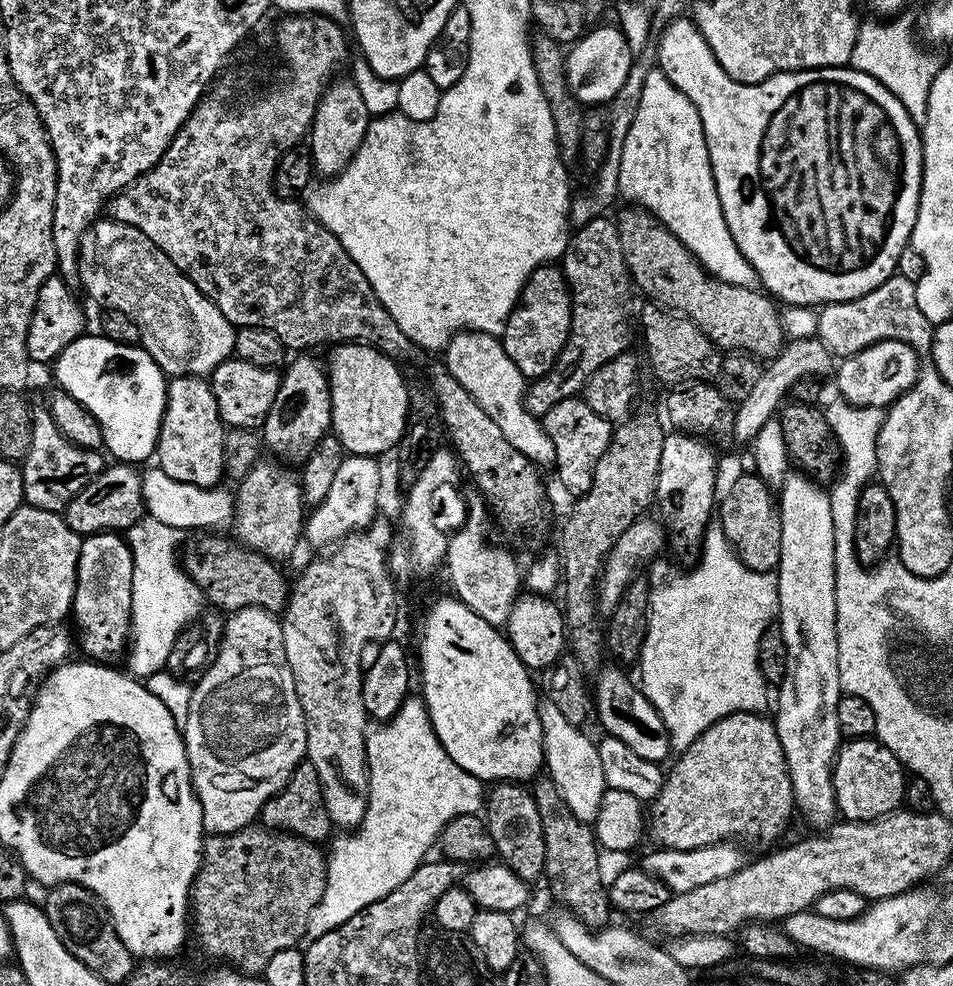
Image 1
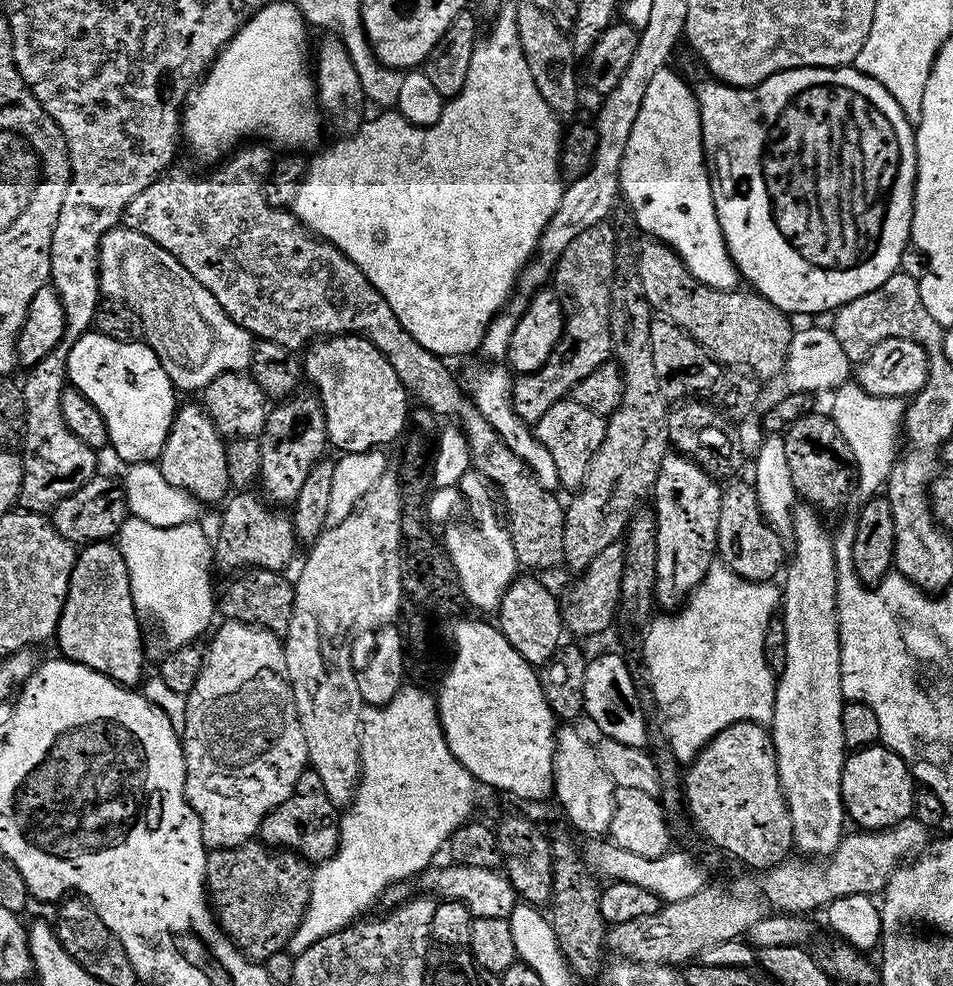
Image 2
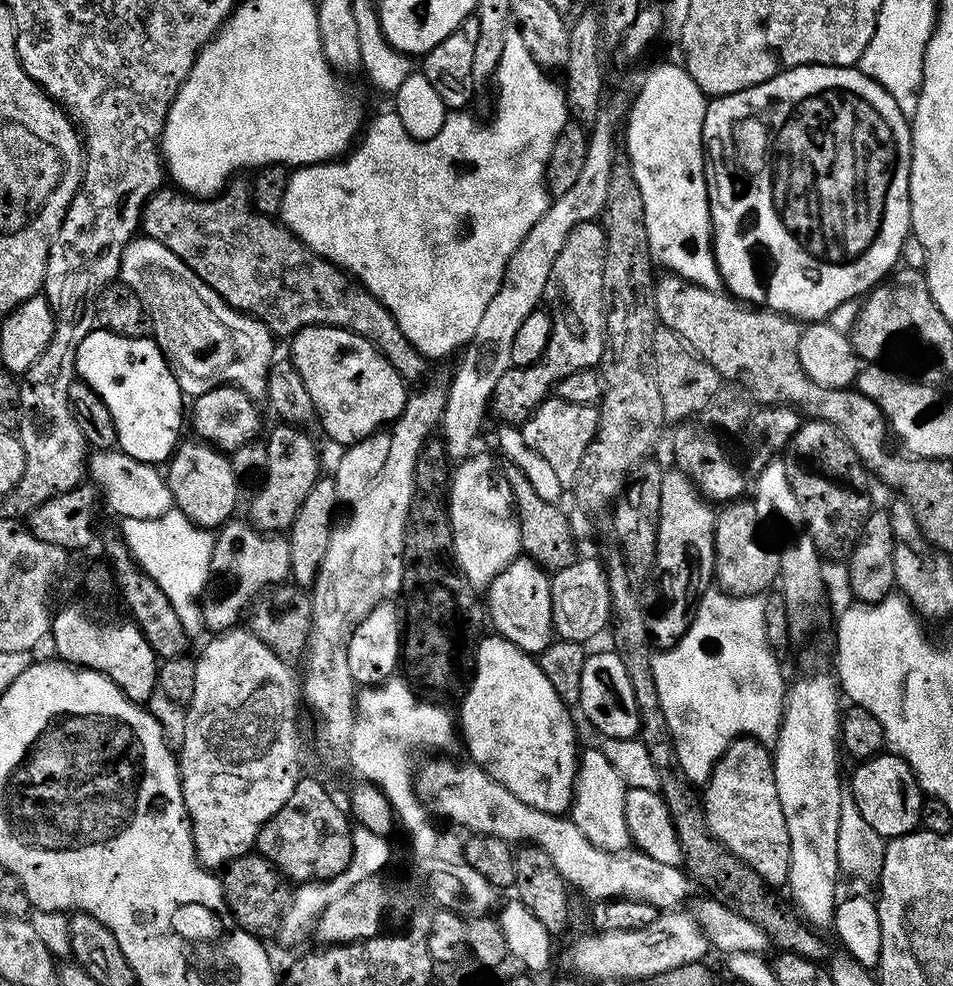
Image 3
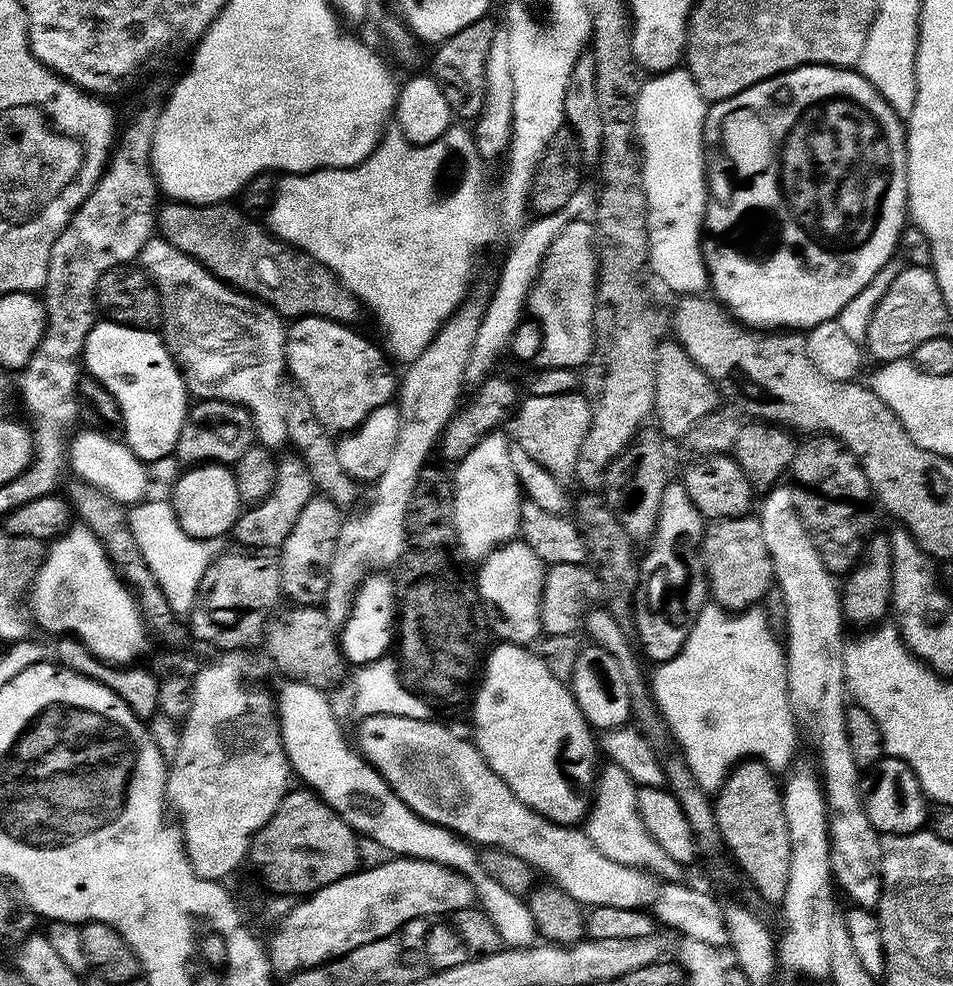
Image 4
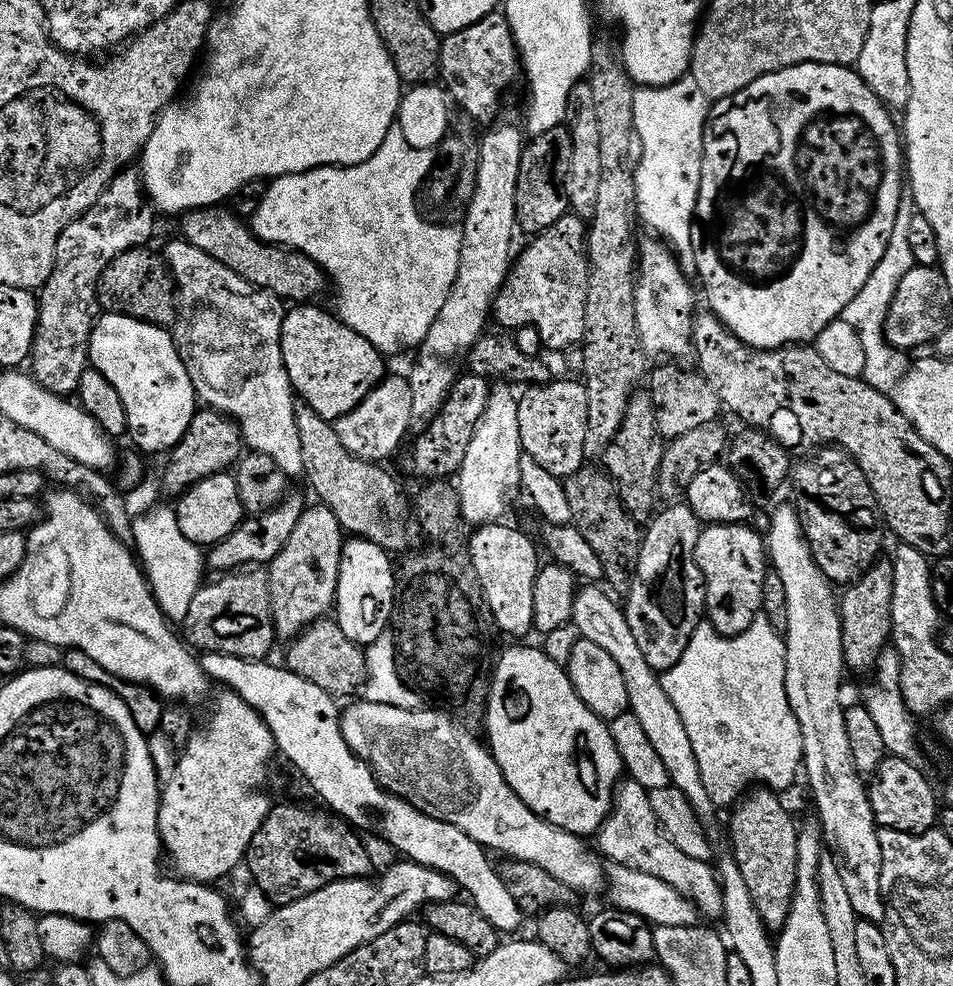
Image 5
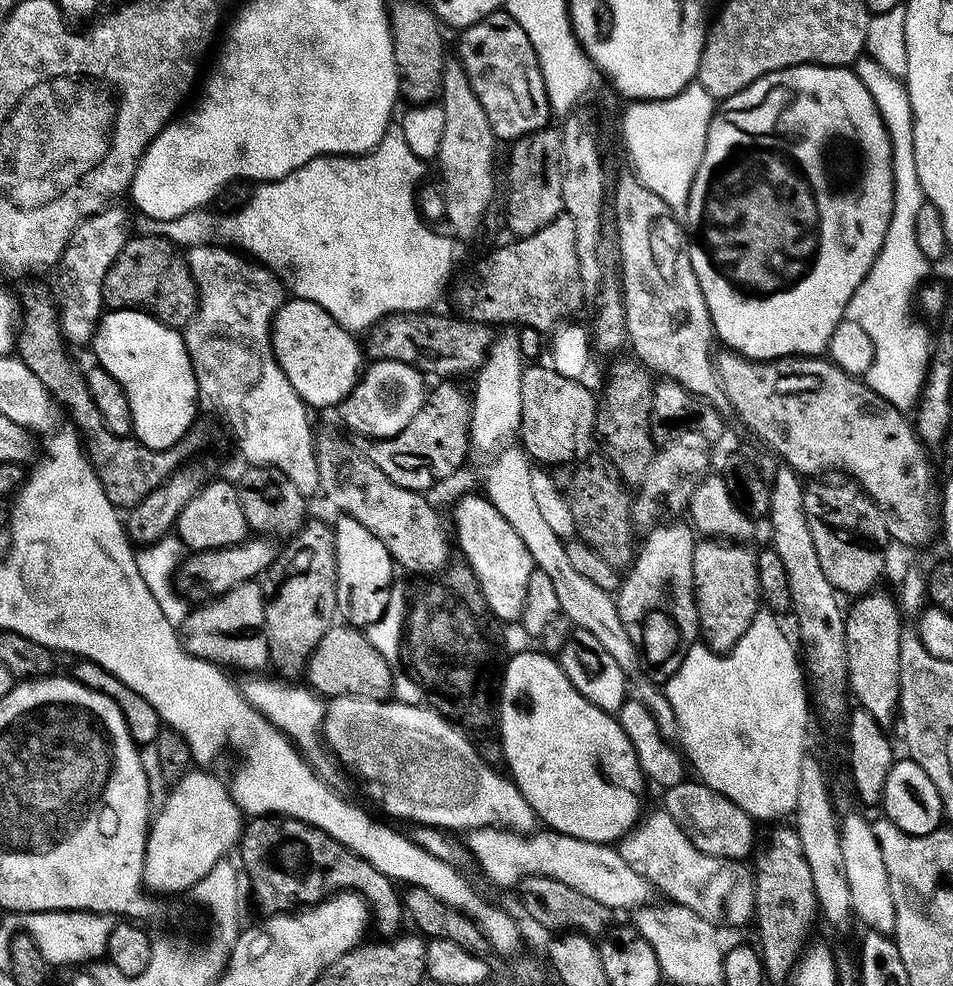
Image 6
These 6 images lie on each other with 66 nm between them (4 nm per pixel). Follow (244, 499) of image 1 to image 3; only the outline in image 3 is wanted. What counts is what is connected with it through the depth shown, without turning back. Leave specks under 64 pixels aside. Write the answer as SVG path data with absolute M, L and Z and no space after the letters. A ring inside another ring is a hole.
M244 518L227 520L220 525L215 537L210 558L210 587L202 611L205 629L209 633L219 634L237 627L241 623L240 611L244 607L247 609L261 592L289 579L291 560L287 535L262 532Z

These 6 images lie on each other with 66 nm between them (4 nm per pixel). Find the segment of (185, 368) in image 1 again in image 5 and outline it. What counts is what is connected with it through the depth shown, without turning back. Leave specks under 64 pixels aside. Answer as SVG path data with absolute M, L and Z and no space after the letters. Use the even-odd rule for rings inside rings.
M175 238L162 249L162 257L167 270L175 284L175 303L178 305L176 310L176 319L170 325L172 333L172 341L178 350L178 358L182 358L182 366L186 366L186 374L190 374L190 382L194 386L197 397L207 407L215 408L216 411L224 413L225 416L231 416L240 428L240 439L251 451L261 452L270 458L274 458L274 462L278 462L278 466L284 471L284 475L289 478L298 477L303 473L302 449L299 445L298 426L295 425L295 408L297 401L294 399L292 391L292 383L286 374L286 366L282 362L282 346L280 345L280 327L284 321L286 311L285 301L281 300L269 290L269 288L258 288L246 278L242 278L238 274L234 274L234 270L230 270L228 266L222 266L222 262L218 262L214 258L210 258L210 254L206 254L206 250L202 250L198 246L194 246L189 240L183 238Z

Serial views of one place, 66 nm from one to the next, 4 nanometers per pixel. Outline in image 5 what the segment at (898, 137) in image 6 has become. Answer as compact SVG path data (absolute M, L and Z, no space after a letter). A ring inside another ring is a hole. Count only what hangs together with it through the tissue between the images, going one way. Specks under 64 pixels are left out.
M901 199L898 206L898 214L894 218L894 230L890 234L890 242L886 242L886 250L882 250L882 258L878 258L878 266L870 270L870 278L846 302L842 313L842 319L850 322L854 330L858 330L858 338L862 338L862 350L866 350L866 366L863 379L870 386L877 388L879 392L888 394L895 388L904 373L908 371L909 357L901 349L892 347L884 338L884 319L890 310L890 302L894 298L894 292L898 290L898 284L914 264L914 254L910 254L910 218L914 211L911 199Z

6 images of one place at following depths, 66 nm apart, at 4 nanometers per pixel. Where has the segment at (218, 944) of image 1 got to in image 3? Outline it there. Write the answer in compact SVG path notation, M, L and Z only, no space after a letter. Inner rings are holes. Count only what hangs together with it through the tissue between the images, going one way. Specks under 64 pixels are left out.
M259 854L239 856L223 869L222 883L224 900L228 903L228 909L232 911L233 920L251 936L267 937L267 932L271 928L273 931L279 925L290 899L290 888L287 888L289 885L276 869L276 865Z

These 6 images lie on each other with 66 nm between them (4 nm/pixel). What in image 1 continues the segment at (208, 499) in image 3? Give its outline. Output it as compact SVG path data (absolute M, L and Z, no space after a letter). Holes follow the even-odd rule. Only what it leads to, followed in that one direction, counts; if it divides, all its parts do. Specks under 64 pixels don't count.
M174 376L168 380L168 401L154 453L158 467L174 482L215 488L225 479L222 446L226 426L220 421L212 385L202 376Z

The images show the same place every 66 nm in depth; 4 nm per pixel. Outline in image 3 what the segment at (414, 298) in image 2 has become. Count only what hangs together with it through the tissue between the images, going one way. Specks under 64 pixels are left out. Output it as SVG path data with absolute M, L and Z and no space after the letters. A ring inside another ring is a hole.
M509 31L494 73L494 80L500 85L496 88L496 113L493 114L489 124L479 124L471 116L471 111L452 110L449 111L446 122L442 122L442 130L438 130L434 138L415 140L402 126L395 110L388 110L381 116L374 117L369 124L367 121L362 139L343 158L329 160L323 164L305 164L297 167L288 177L286 198L282 198L282 206L278 213L284 227L289 228L307 248L355 276L371 296L382 301L386 310L392 312L392 317L398 322L402 334L406 334L408 341L429 361L440 360L443 356L450 355L455 348L456 351L463 349L464 345L470 342L470 338L474 338L482 313L486 306L490 306L494 294L498 294L498 286L502 282L514 250L518 250L522 238L530 234L530 226L534 226L534 222L538 222L538 218L546 214L550 197L548 187L544 184L544 175L548 169L550 150L554 150L558 134L562 134L562 130L570 122L570 113L562 95L561 85L557 81L555 84L554 81L547 80L544 76L547 76L545 69L536 63L530 50L526 50L519 31Z

